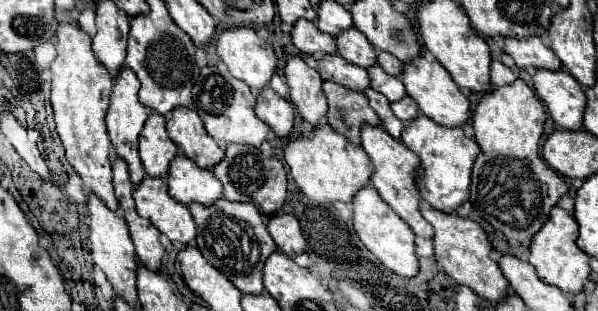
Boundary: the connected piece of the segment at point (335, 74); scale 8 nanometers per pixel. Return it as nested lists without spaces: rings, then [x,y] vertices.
[[[327,53],[317,61],[317,71],[323,79],[335,81],[339,85],[345,85],[349,89],[355,91],[363,91],[365,87],[369,87],[369,77],[367,71],[359,65],[353,65],[349,61],[345,61],[341,55],[337,53]]]

